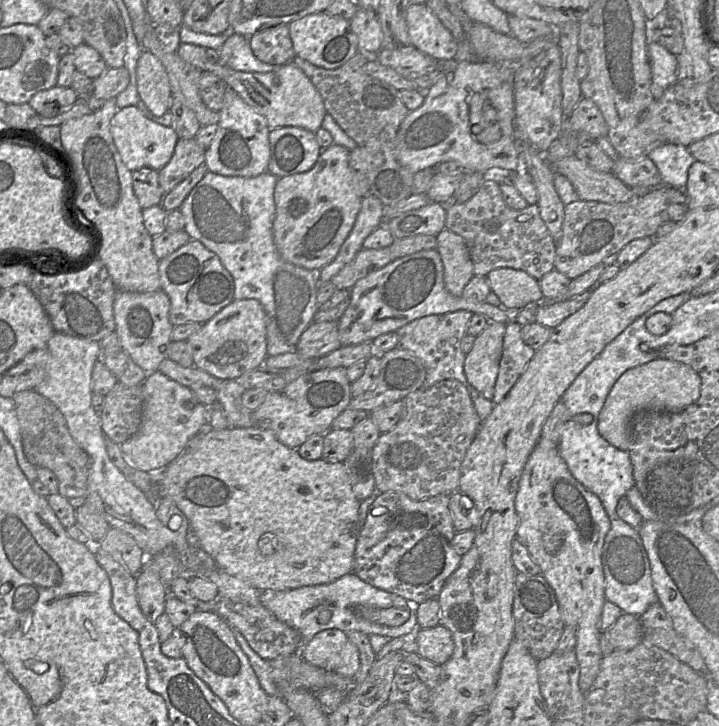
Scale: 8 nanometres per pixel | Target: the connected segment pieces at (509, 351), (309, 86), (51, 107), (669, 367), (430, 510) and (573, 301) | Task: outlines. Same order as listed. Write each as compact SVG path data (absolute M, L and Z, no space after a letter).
M511 320L506 325L502 354L492 397L493 404L500 403L525 370L535 351L521 336L521 325Z
M180 43L176 53L186 63L203 72L211 72L225 81L248 105L266 119L271 129L284 126L296 126L315 133L322 127L322 121L327 112L323 99L311 80L294 62L281 65L272 72L244 72L233 70L225 64L210 62L206 56L206 49L194 44Z
M54 87L42 90L33 95L28 104L44 117L55 117L78 100L76 92L71 87Z
M655 359L625 371L611 388L598 416L598 432L609 444L629 451L629 423L641 411L677 412L700 397L701 378L690 366L669 359Z
M376 492L357 539L353 573L374 587L405 598L412 605L437 598L462 559L451 545L456 531L449 510L449 498L450 495L441 494L415 501L403 492Z
M591 290L564 301L541 301L534 306L535 322L553 329L565 318L579 310L589 299Z

